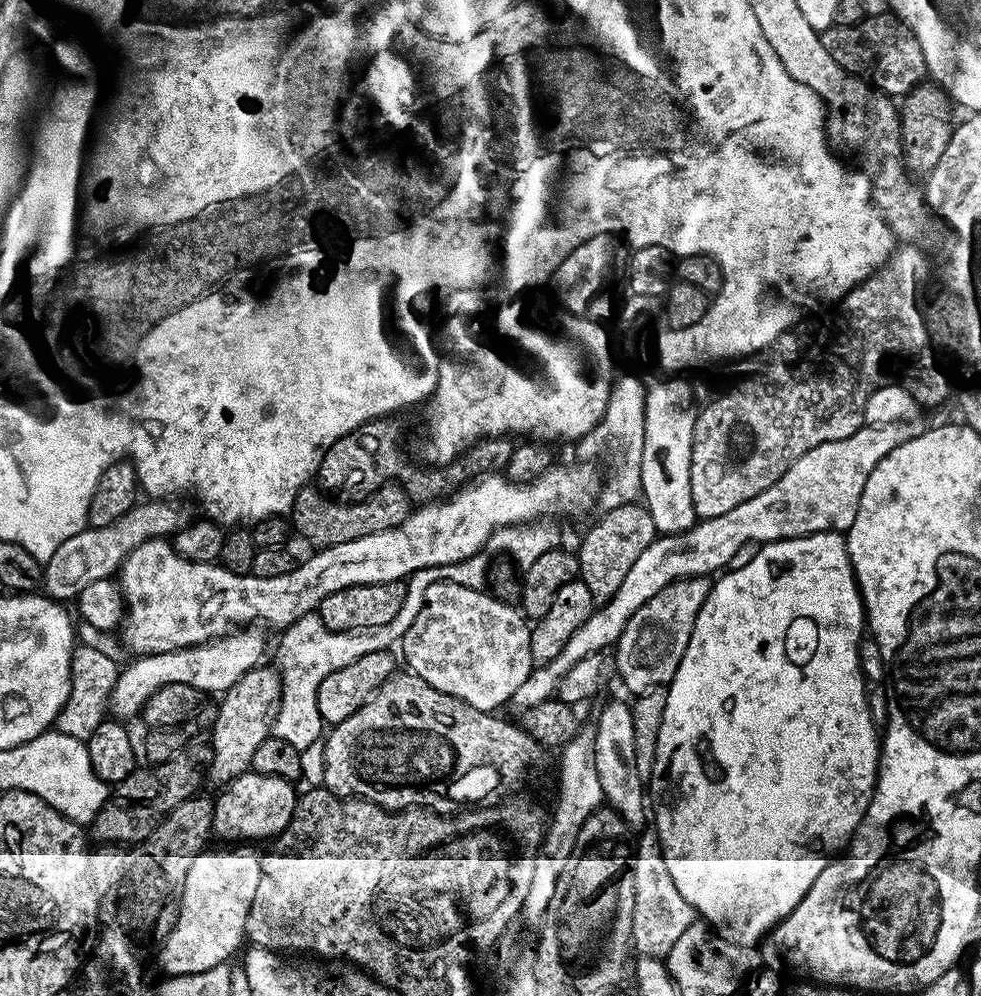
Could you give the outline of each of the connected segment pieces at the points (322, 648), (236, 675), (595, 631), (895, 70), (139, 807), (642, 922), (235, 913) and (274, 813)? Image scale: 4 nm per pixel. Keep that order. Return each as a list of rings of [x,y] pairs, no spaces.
[[[423,568],[409,576],[406,583],[408,593],[402,602],[402,610],[386,622],[386,626],[374,626],[354,632],[335,632],[330,630],[319,614],[309,614],[298,618],[293,624],[283,629],[280,645],[276,648],[275,667],[281,680],[281,702],[277,710],[274,734],[282,738],[282,742],[290,742],[290,746],[303,749],[315,739],[322,736],[326,725],[318,714],[318,686],[322,686],[322,678],[334,674],[334,670],[342,670],[342,666],[350,666],[350,662],[358,662],[362,654],[371,652],[387,652],[392,643],[403,641],[406,630],[418,618],[418,610],[422,610],[422,602],[426,598],[426,590],[432,584],[438,584],[445,579],[443,568]]]
[[[256,626],[247,630],[233,630],[227,636],[220,636],[216,640],[208,640],[204,644],[195,644],[193,648],[183,648],[182,650],[170,650],[166,654],[154,654],[153,656],[137,656],[131,662],[119,669],[117,684],[112,690],[112,695],[108,699],[107,707],[111,715],[116,718],[128,718],[124,716],[139,717],[144,711],[145,704],[154,693],[162,690],[162,686],[171,684],[185,684],[191,688],[197,688],[201,694],[217,692],[223,694],[228,688],[234,686],[244,674],[261,663],[260,655],[264,652],[264,636],[259,632],[261,629]]]
[[[920,418],[862,426],[850,434],[850,438],[822,442],[814,446],[814,450],[802,454],[802,458],[798,458],[786,470],[786,474],[774,482],[774,486],[762,490],[762,494],[750,498],[750,502],[742,502],[742,506],[734,506],[734,510],[726,510],[726,514],[718,514],[709,520],[701,519],[693,523],[687,532],[657,535],[650,546],[642,550],[634,566],[630,566],[630,574],[626,574],[622,586],[618,586],[618,594],[599,605],[590,618],[586,618],[586,622],[582,622],[582,626],[570,634],[570,642],[562,646],[562,654],[558,654],[558,658],[549,664],[533,667],[530,678],[526,678],[526,682],[522,682],[522,686],[518,686],[512,695],[511,705],[523,710],[555,697],[558,682],[566,670],[582,662],[586,654],[611,649],[619,640],[622,630],[626,630],[626,622],[634,618],[634,610],[638,610],[638,606],[648,602],[654,594],[658,594],[658,590],[670,586],[670,582],[727,569],[730,558],[746,542],[756,539],[761,544],[767,544],[773,540],[809,536],[815,532],[847,533],[854,522],[854,514],[858,514],[858,502],[862,502],[862,490],[866,490],[870,470],[874,470],[874,466],[878,466],[878,462],[882,462],[890,450],[902,446],[902,442],[910,442],[910,438],[920,436],[924,431],[926,424]]]
[[[892,14],[868,16],[859,24],[840,24],[833,27],[827,45],[838,66],[845,68],[851,75],[871,82],[885,96],[903,98],[919,84],[925,83],[929,75],[928,63],[924,60],[924,51],[918,38]]]
[[[197,734],[189,740],[185,748],[174,754],[174,758],[155,766],[137,767],[123,782],[115,785],[114,795],[92,819],[90,831],[97,836],[97,841],[106,844],[139,844],[168,817],[174,806],[186,802],[201,791],[200,779],[205,779],[205,768],[211,759],[211,739],[207,735]]]
[[[644,830],[639,833],[634,844],[634,918],[632,919],[632,948],[640,956],[649,956],[655,960],[664,960],[674,950],[678,938],[690,930],[692,924],[697,923],[698,917],[695,910],[682,898],[678,886],[674,886],[674,878],[670,878],[670,869],[666,866],[664,851],[655,830]]]
[[[220,846],[217,852],[205,850],[198,854],[198,858],[194,858],[194,866],[190,866],[190,874],[186,874],[186,890],[182,894],[182,906],[180,913],[176,919],[176,925],[170,930],[170,934],[164,939],[164,943],[158,949],[158,957],[160,956],[160,968],[168,978],[177,976],[193,976],[199,972],[210,970],[214,966],[231,961],[231,956],[240,948],[240,943],[245,943],[246,937],[246,918],[250,914],[250,902],[254,902],[254,890],[258,890],[258,878],[260,877],[260,857],[261,853],[251,852],[248,846]]]
[[[246,771],[241,776],[234,778],[228,784],[223,785],[220,797],[215,797],[212,805],[212,831],[224,842],[252,842],[248,840],[264,840],[279,836],[282,830],[290,822],[290,818],[296,809],[298,792],[295,792],[293,781],[283,780],[277,776],[267,776],[254,771]]]

